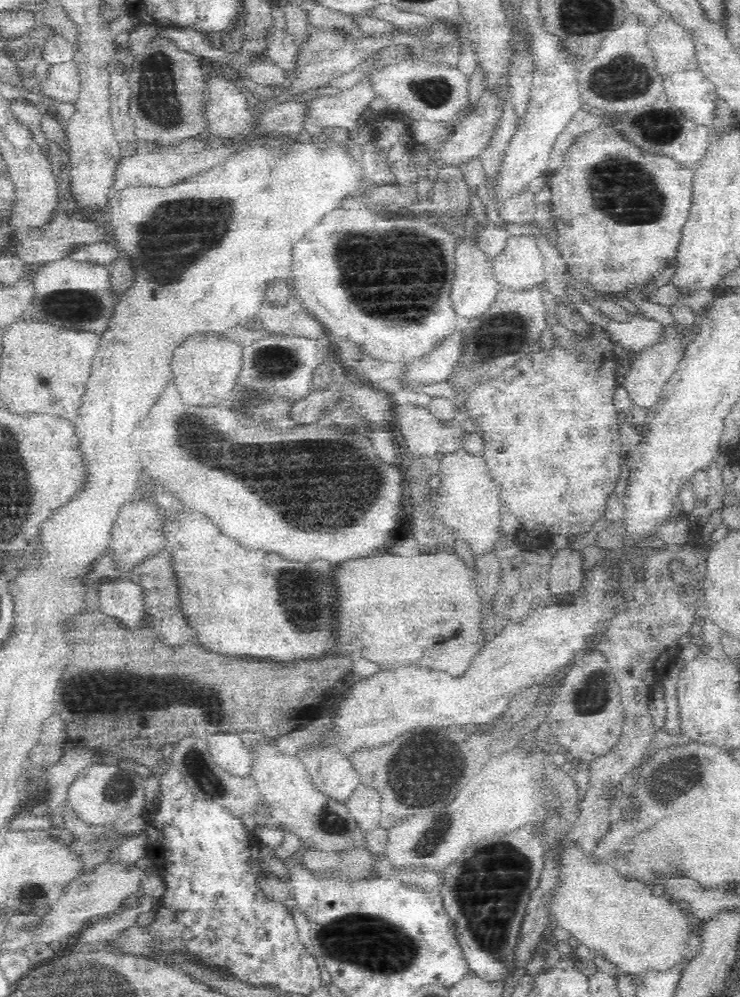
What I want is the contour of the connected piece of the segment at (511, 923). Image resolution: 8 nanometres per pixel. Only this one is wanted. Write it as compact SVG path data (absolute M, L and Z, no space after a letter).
M526 828L472 844L440 876L440 896L454 939L470 971L488 981L506 979L507 966L514 962L520 926L528 898L538 888L544 856L538 840Z

